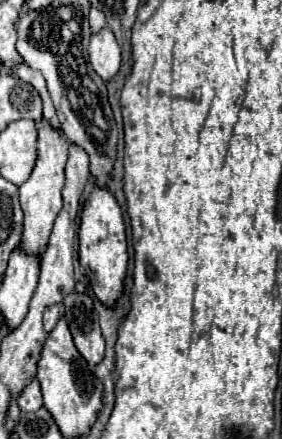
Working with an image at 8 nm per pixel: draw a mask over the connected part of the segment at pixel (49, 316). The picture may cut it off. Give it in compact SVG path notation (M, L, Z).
M49 306L49 308L45 308L45 312L43 312L45 332L51 332L51 330L53 330L53 326L55 326L57 320L59 320L59 316L61 316L61 308L59 308L59 306Z

